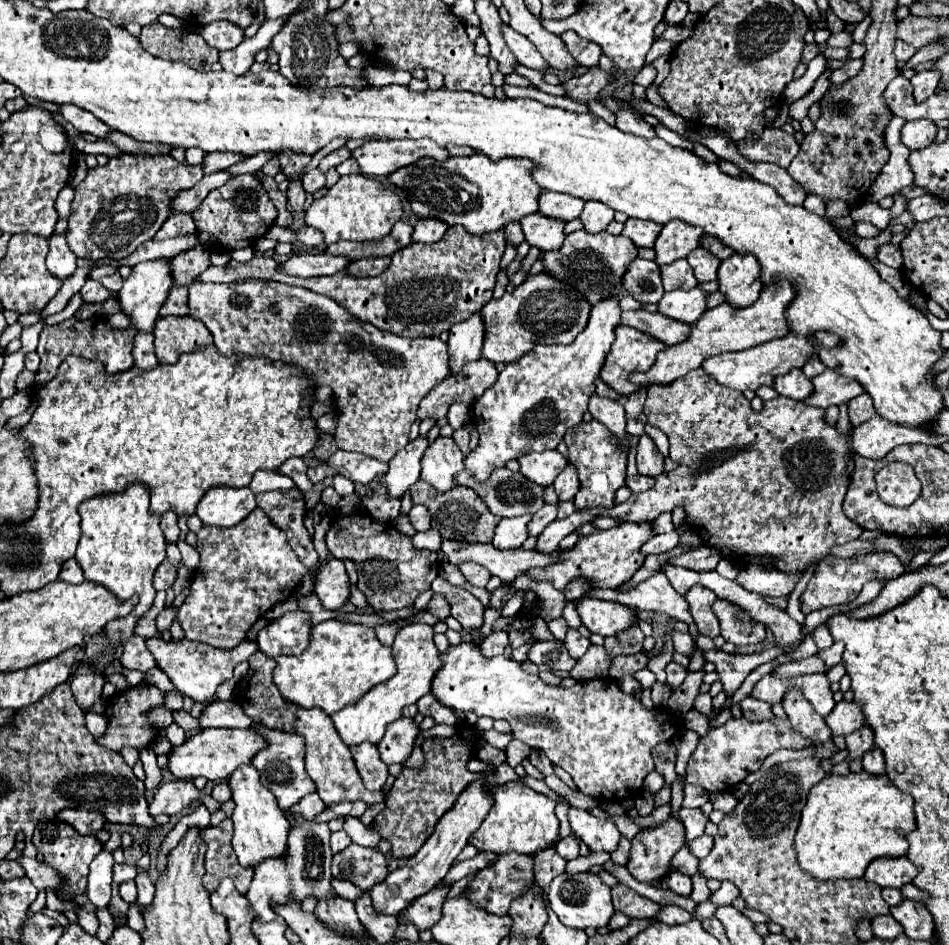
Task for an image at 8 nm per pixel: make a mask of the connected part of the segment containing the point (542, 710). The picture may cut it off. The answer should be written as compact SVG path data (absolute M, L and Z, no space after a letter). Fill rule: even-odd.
M458 644L450 646L446 654L442 654L444 668L438 672L432 684L432 694L452 710L468 712L472 710L476 716L490 716L492 720L506 720L510 724L510 734L528 744L530 748L544 750L552 764L564 768L580 792L598 798L618 802L622 798L630 798L640 794L642 782L648 772L654 770L654 760L650 750L660 742L670 742L678 736L678 718L674 714L658 714L656 708L648 710L638 698L626 694L618 688L612 678L596 678L588 682L576 682L570 688L548 686L536 674L528 674L522 670L518 662L506 656L484 658L480 648L474 644Z

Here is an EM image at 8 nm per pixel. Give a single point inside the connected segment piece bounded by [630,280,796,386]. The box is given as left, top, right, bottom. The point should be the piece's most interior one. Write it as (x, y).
(722, 329)

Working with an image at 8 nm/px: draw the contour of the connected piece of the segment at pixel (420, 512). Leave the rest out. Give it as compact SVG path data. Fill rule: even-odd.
M414 506L410 510L410 522L416 530L428 530L430 528L430 512L424 506Z

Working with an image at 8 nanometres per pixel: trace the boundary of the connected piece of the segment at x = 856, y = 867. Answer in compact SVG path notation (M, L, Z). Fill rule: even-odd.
M866 770L848 772L846 776L830 774L812 786L802 810L794 838L798 864L818 880L860 878L874 858L898 858L906 854L906 834L914 828L912 796L898 790L886 774L874 776Z

